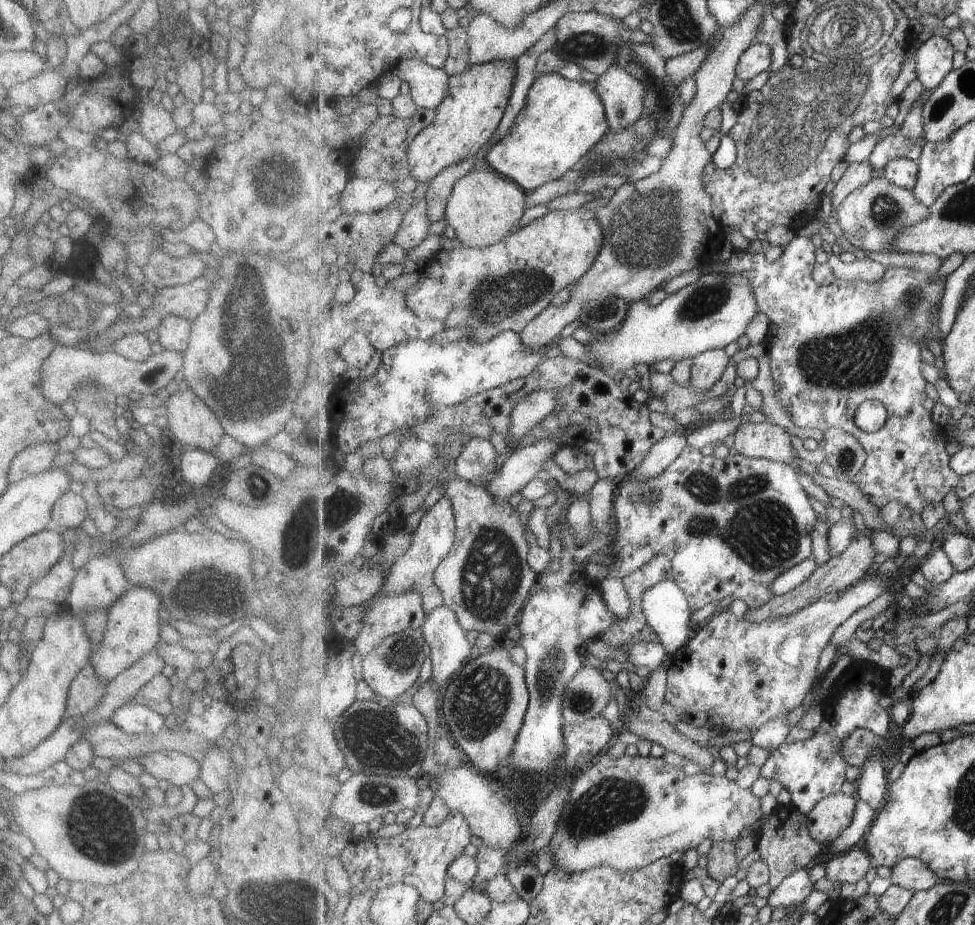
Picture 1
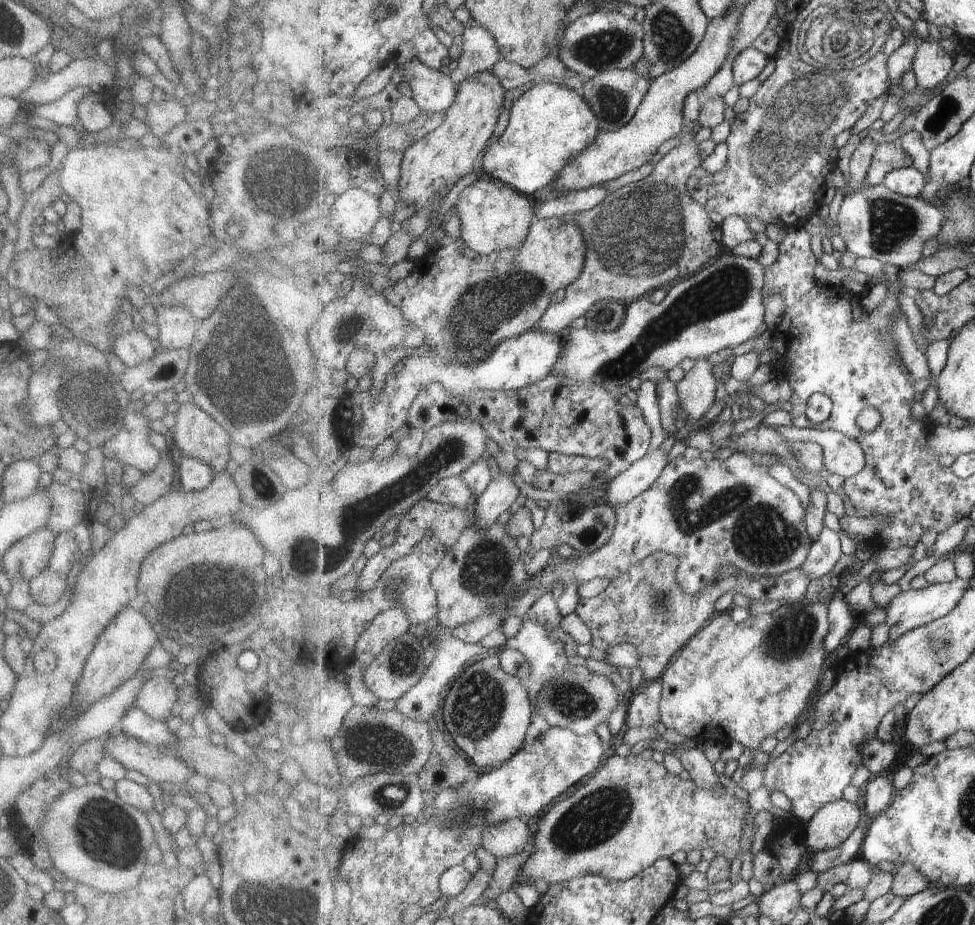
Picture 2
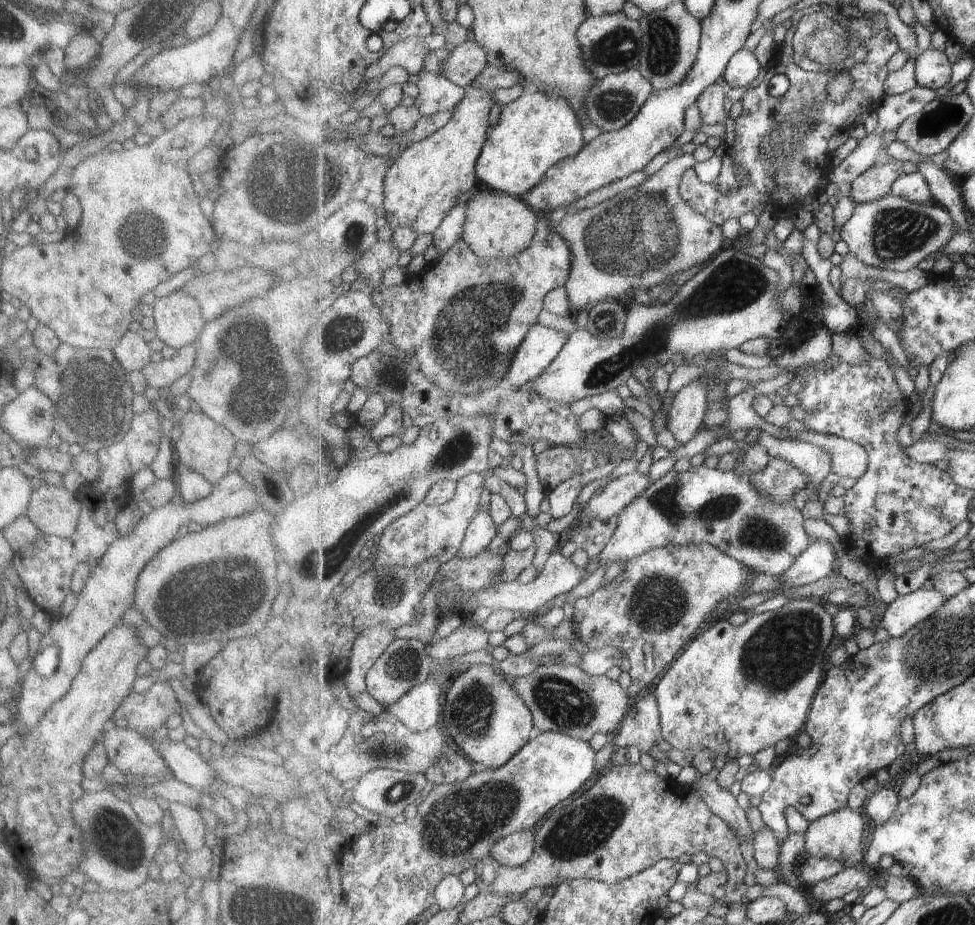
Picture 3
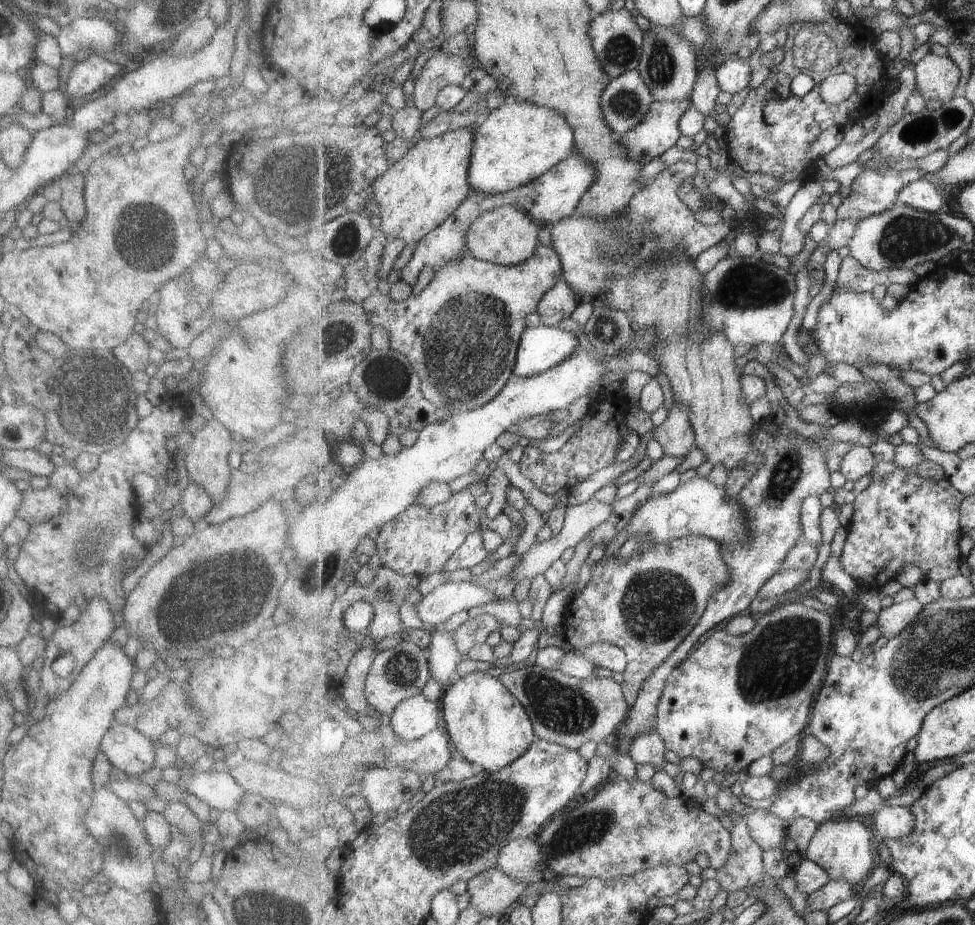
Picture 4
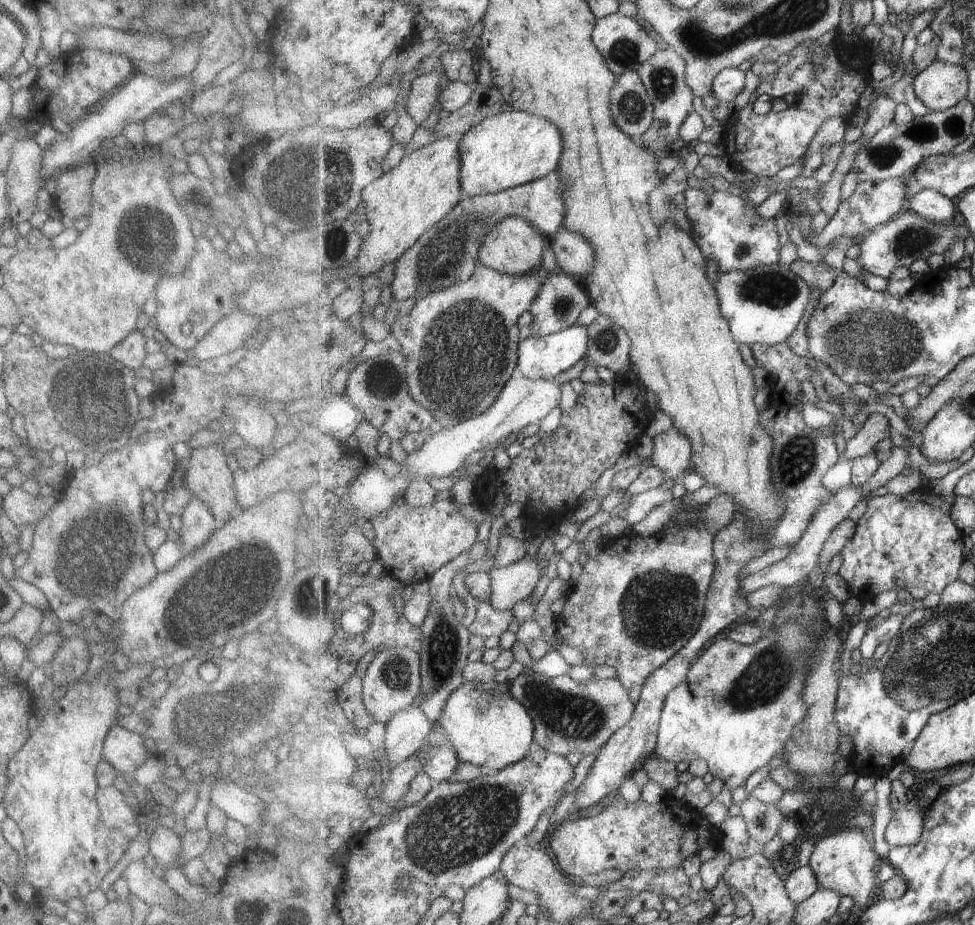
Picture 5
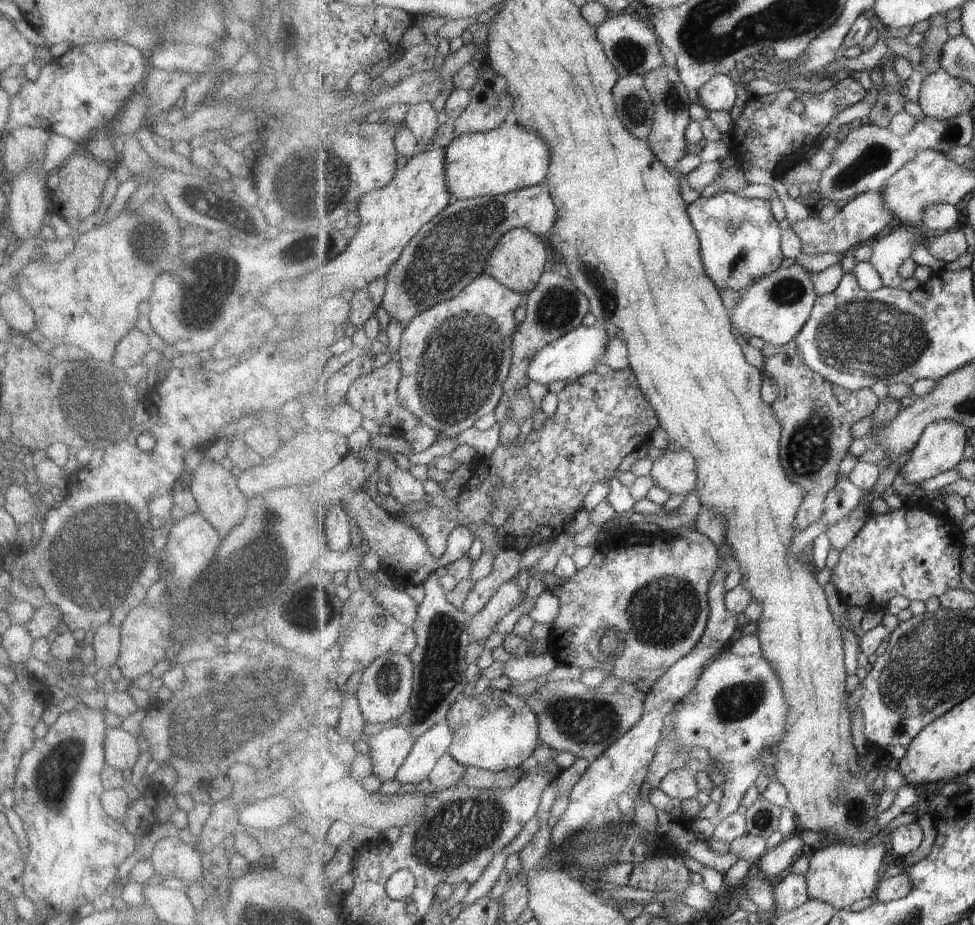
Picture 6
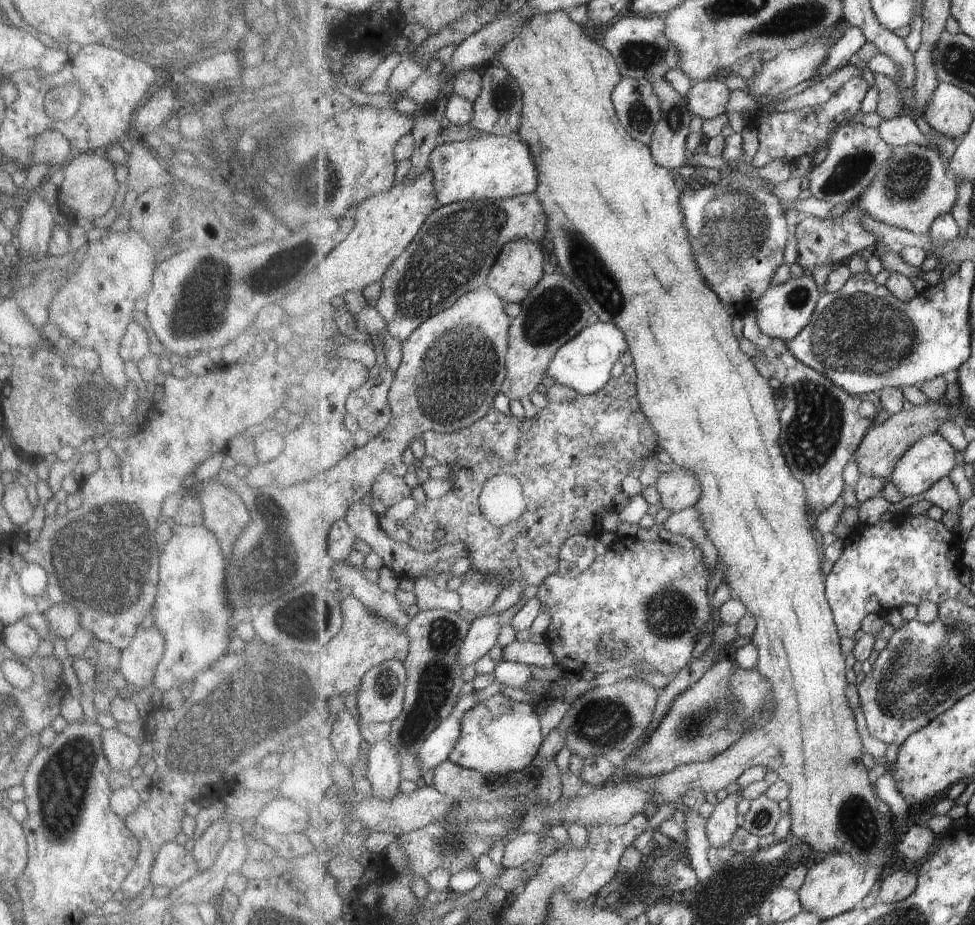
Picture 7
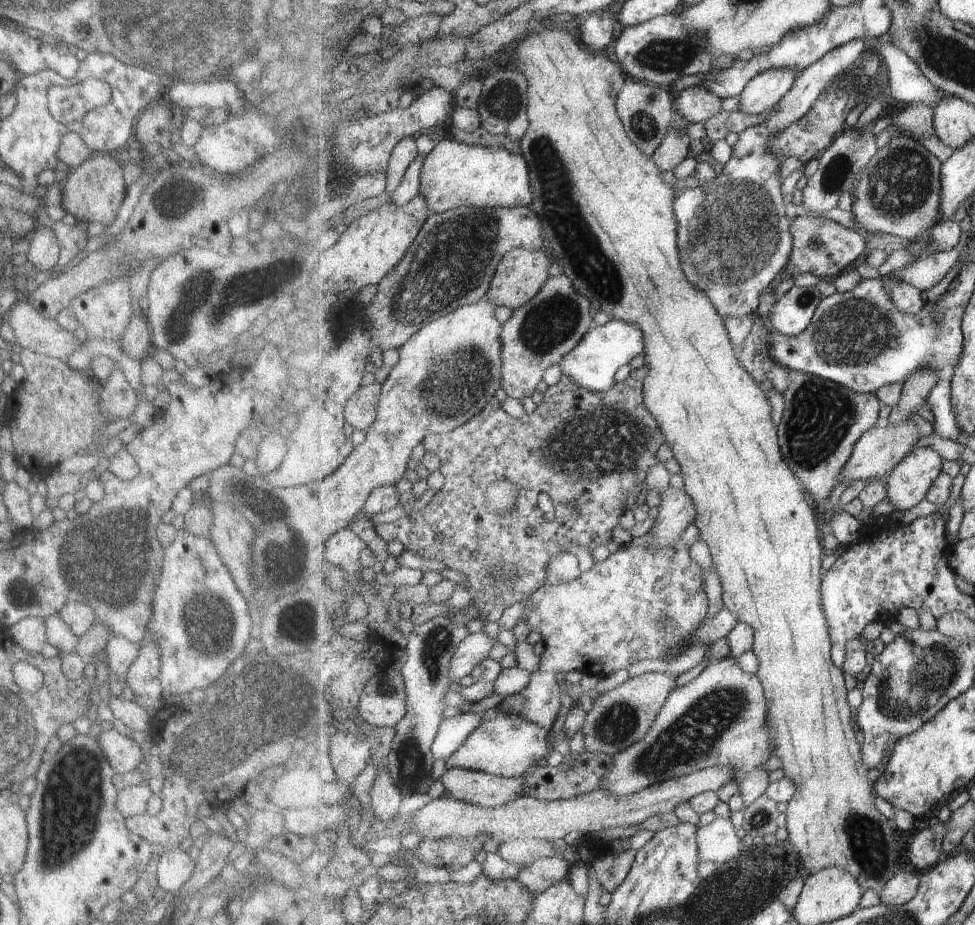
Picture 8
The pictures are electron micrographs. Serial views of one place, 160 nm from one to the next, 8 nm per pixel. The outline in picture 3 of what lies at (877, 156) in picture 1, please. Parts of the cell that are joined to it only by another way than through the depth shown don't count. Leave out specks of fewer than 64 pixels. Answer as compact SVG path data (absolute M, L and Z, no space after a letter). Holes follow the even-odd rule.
M913 160L892 162L884 165L873 165L861 176L851 183L849 196L856 202L856 206L863 203L870 203L887 196L892 192L893 183L900 176L919 173L920 165Z

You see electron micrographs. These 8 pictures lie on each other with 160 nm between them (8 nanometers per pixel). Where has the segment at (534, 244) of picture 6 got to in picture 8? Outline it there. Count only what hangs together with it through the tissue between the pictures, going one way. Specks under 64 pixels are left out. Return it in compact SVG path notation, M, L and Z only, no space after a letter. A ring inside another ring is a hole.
M514 247L498 265L487 298L497 304L497 307L505 306L511 310L524 307L548 283L550 278L549 268L551 268L553 261L549 260L549 252L544 249L532 250L524 247Z

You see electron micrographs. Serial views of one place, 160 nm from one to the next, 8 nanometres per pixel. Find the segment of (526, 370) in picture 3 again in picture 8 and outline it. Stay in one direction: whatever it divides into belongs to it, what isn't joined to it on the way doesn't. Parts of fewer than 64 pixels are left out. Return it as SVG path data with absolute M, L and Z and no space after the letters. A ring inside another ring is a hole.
M609 320L603 326L593 326L592 330L577 344L577 348L565 356L560 370L575 384L591 392L608 392L616 384L615 374L621 366L628 365L633 358L645 352L645 336L637 324L627 324L621 320Z

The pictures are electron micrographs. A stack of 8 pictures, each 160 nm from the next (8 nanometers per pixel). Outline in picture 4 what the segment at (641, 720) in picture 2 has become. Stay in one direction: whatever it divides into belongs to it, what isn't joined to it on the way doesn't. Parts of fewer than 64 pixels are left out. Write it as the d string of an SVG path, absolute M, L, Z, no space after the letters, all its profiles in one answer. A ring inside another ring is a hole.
M656 730L641 733L632 743L627 744L627 750L637 764L651 764L657 771L663 770L667 762L665 741Z

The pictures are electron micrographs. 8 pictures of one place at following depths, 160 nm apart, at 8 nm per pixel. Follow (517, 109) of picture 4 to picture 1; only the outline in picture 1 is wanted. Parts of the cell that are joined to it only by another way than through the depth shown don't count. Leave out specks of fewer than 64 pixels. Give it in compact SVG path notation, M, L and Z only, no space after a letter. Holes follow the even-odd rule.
M559 73L538 75L527 97L527 104L517 116L509 134L496 142L485 156L488 164L498 173L521 185L527 193L537 190L548 182L560 179L574 171L575 166L591 148L603 139L610 126L604 102L596 91L595 83L572 81Z

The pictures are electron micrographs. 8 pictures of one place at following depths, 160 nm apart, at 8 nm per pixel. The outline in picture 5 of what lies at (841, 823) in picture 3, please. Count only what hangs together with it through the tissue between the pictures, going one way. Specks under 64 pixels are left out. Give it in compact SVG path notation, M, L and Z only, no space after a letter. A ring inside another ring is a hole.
M840 830L816 843L809 865L815 871L820 888L835 891L848 899L855 898L855 903L865 908L870 906L882 860L875 854L873 842L865 838L863 830Z

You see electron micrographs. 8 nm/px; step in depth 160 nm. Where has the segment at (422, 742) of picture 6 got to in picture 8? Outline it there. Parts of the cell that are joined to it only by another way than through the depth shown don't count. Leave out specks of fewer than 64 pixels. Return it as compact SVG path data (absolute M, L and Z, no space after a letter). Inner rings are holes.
M460 713L445 719L432 747L434 757L443 761L449 759L483 725L485 718L486 714Z

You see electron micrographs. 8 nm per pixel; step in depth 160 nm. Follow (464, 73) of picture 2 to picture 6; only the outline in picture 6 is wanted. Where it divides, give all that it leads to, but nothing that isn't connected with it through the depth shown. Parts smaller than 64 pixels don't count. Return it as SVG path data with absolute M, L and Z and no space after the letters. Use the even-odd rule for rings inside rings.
M419 103L411 107L404 120L417 138L418 150L421 153L435 147L434 136L441 126L437 122L437 113L438 110L435 110L431 103Z

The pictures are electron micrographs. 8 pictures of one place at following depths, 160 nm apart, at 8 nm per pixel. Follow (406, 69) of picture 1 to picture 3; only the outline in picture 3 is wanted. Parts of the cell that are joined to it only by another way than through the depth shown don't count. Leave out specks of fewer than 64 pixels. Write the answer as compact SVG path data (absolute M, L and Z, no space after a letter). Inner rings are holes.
M429 67L419 73L416 85L419 88L419 96L415 104L423 117L441 111L453 111L467 94L466 88L451 82L443 74L433 73Z

